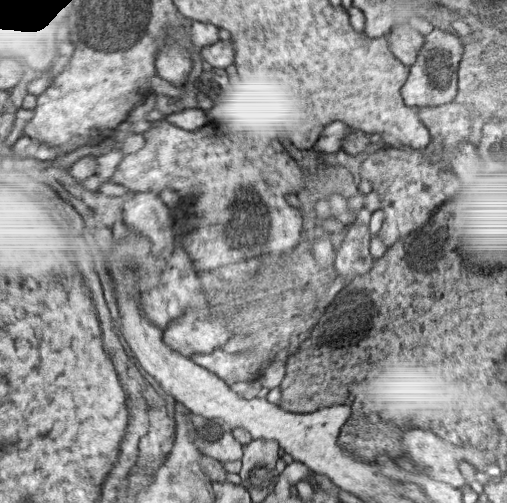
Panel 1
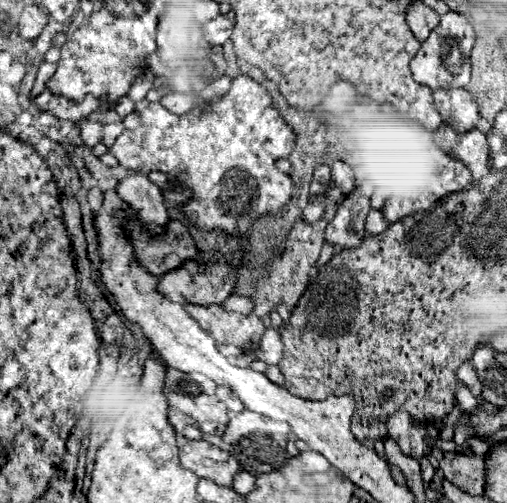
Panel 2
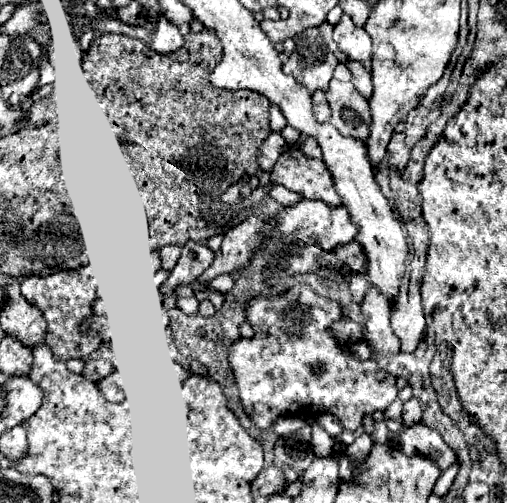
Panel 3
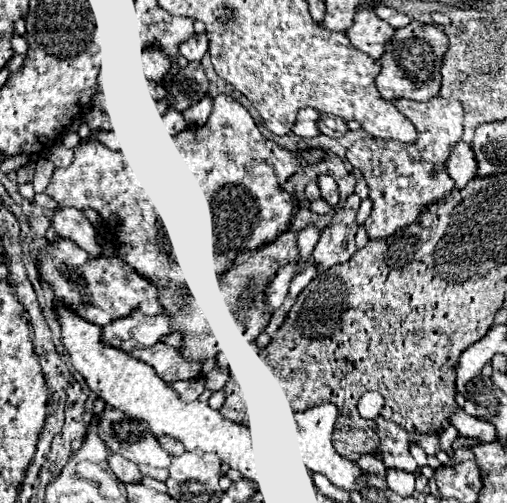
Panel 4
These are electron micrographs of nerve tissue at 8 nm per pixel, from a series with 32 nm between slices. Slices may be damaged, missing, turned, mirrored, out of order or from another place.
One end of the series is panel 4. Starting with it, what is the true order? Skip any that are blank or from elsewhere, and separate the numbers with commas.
4, 1, 2, 3

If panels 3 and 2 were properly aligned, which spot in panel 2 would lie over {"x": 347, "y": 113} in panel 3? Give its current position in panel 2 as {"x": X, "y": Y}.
{"x": 196, "y": 392}

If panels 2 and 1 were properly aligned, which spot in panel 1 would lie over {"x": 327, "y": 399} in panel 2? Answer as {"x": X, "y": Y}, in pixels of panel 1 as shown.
{"x": 318, "y": 410}

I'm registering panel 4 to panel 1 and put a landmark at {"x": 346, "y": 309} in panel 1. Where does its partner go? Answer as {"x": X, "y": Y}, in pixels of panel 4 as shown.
{"x": 318, "y": 297}

